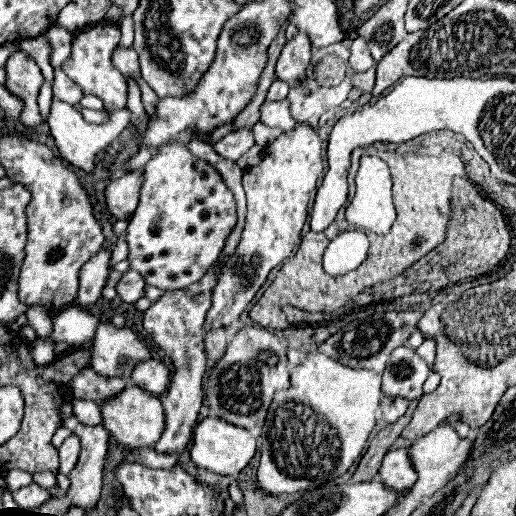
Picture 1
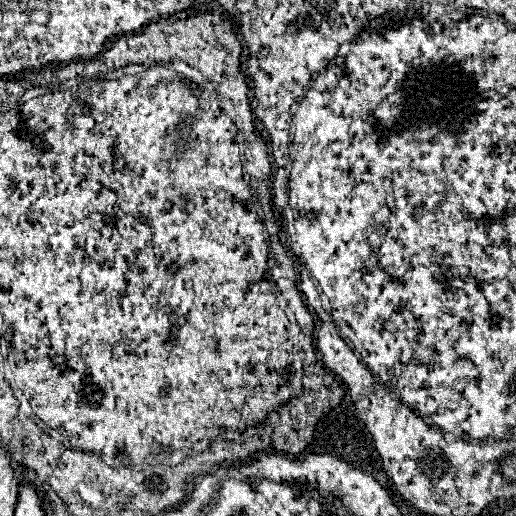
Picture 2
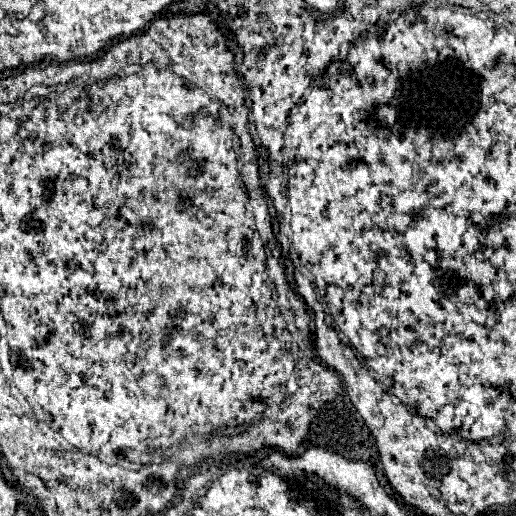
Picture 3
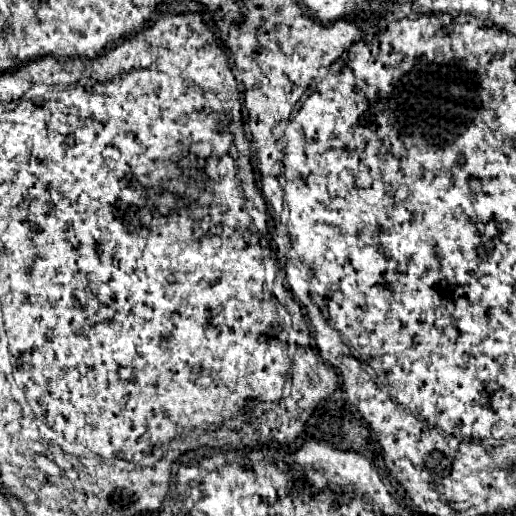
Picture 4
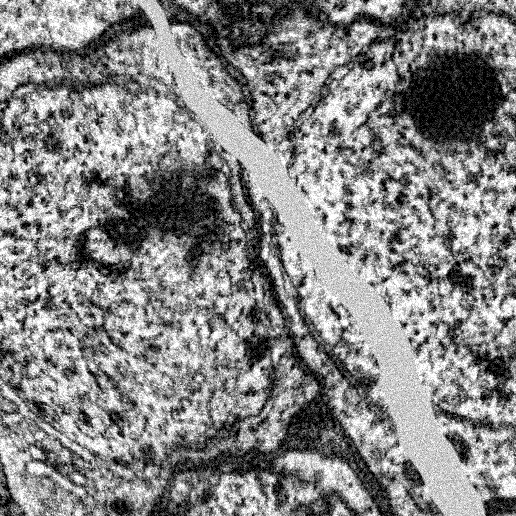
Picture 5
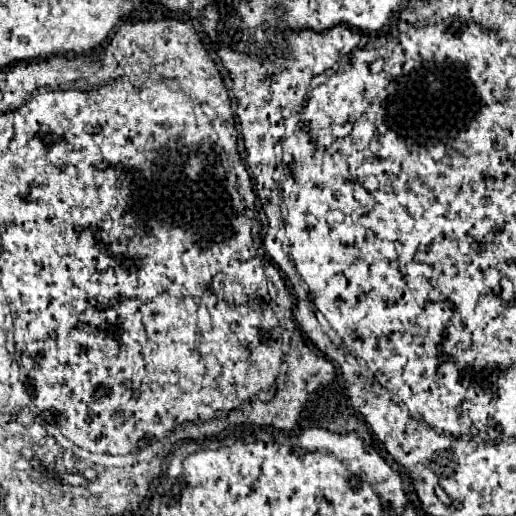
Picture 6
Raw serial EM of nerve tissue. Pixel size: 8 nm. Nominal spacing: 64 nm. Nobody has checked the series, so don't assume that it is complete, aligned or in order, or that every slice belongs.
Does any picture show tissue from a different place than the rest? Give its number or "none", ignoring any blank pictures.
1

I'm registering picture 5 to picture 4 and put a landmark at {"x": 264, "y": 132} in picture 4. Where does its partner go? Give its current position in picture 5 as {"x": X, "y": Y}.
{"x": 278, "y": 128}

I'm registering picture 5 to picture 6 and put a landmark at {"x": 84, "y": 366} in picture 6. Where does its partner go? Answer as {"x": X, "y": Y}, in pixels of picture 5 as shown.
{"x": 67, "y": 365}

